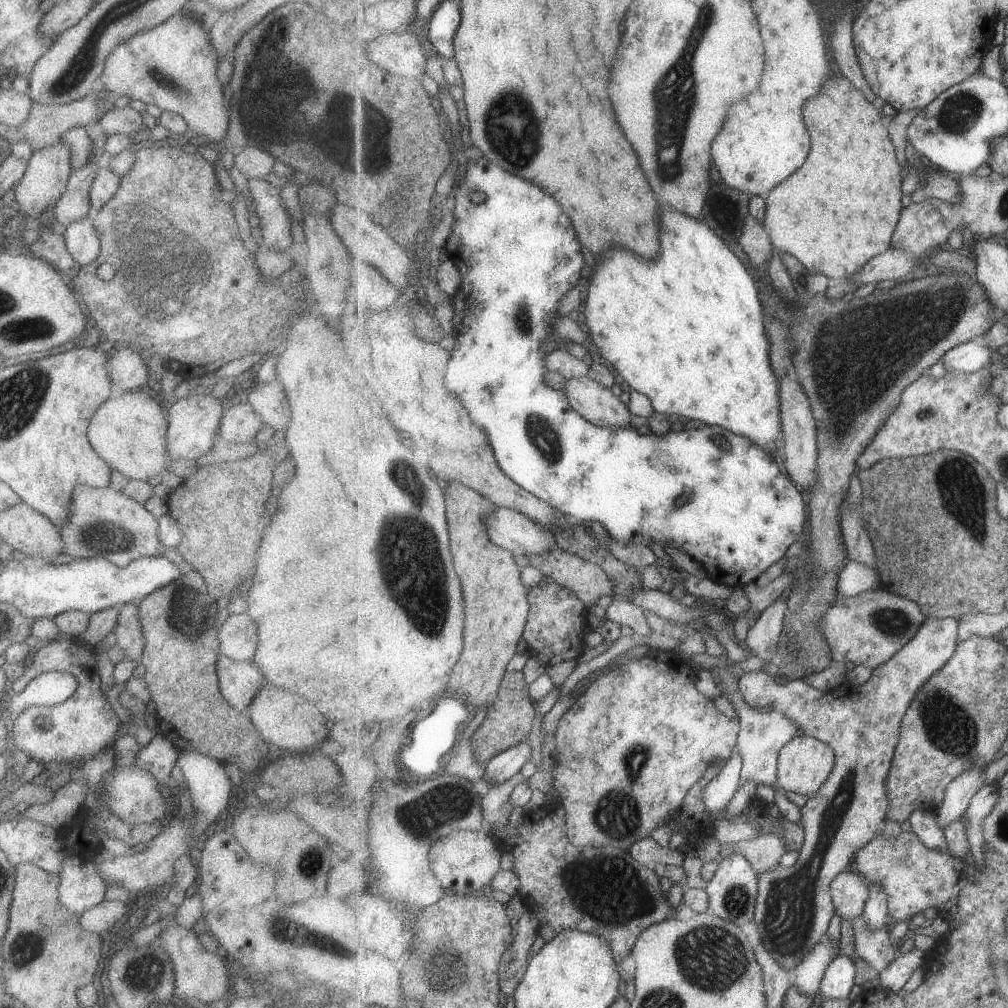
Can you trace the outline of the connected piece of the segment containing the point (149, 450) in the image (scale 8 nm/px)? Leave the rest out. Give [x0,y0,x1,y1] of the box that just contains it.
[87,390,183,490]

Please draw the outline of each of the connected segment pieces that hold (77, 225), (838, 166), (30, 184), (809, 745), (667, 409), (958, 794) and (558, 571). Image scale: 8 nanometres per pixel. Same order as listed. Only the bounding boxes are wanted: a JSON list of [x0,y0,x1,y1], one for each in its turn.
[[62,215,100,265],[763,72,904,283],[13,140,71,221],[777,735,836,796],[586,210,782,453],[936,765,985,828],[529,547,614,605]]

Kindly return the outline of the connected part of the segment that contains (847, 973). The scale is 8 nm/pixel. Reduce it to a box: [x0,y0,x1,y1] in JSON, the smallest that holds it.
[822,955,855,999]

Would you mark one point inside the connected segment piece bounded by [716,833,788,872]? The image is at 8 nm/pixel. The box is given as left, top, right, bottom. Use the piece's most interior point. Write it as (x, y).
(765, 852)

